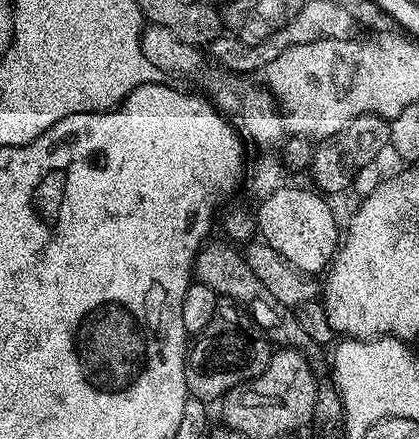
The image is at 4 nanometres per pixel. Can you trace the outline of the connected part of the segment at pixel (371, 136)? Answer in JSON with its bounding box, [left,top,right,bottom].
[312,115,390,197]

